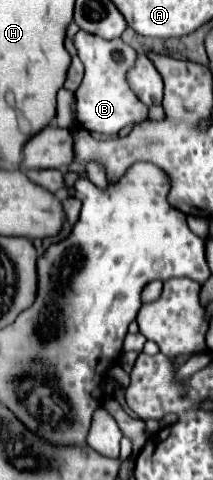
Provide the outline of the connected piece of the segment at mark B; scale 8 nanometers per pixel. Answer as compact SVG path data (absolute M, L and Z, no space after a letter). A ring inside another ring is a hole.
M77 31L73 37L77 55L85 67L85 75L75 95L75 117L81 127L91 133L101 135L117 135L125 125L147 119L147 107L137 99L137 95L129 89L125 81L127 69L135 61L135 49L131 49L121 39L105 41L87 31Z

